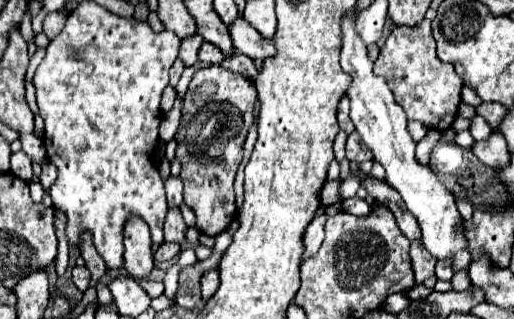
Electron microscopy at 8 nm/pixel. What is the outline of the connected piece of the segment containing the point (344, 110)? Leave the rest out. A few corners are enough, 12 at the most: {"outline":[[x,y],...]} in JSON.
{"outline":[[344,95],[338,104],[338,124],[346,134],[355,130],[349,116],[350,98]]}

